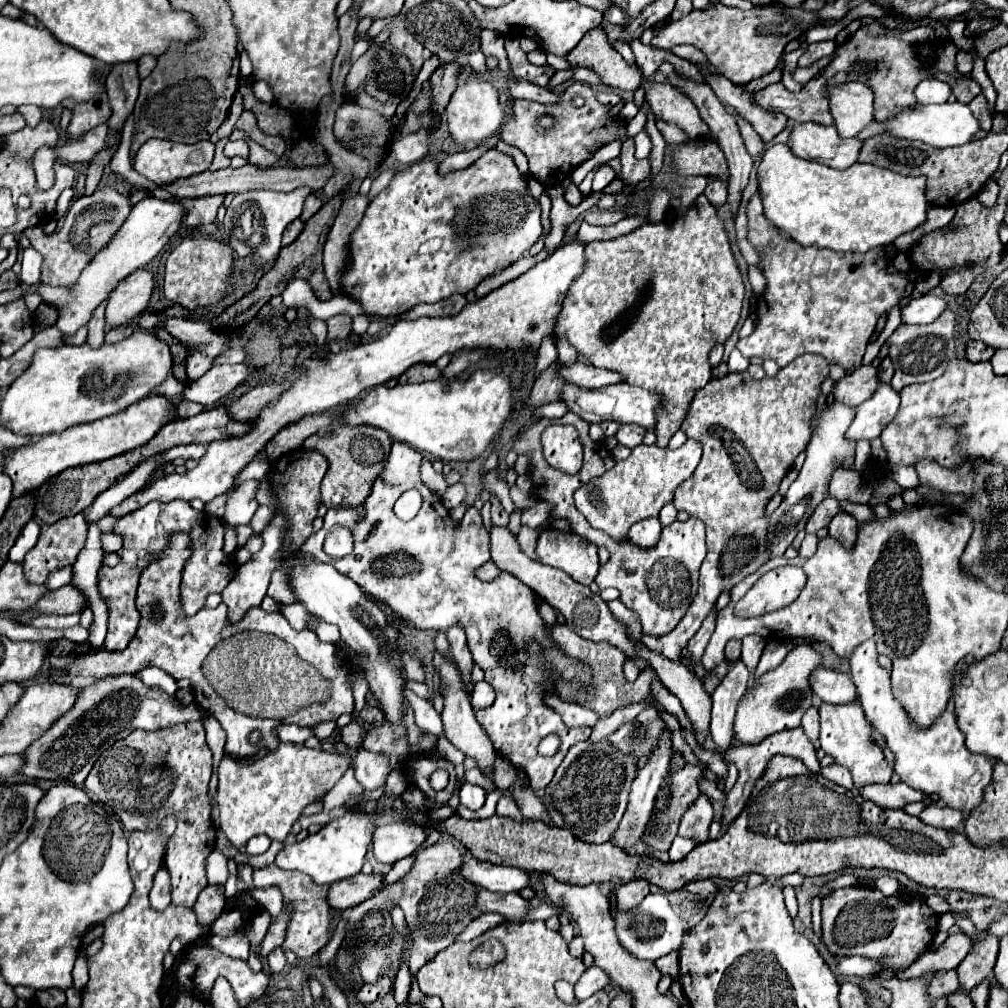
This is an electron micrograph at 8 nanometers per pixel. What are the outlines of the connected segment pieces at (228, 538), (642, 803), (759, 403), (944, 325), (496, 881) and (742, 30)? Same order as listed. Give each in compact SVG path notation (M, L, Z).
M225 526L225 546L223 546L223 550L227 550L229 554L231 552L235 552L235 548L237 548L237 532L235 532L235 526Z
M669 730L665 732L665 736L663 736L659 748L653 752L649 764L647 764L645 768L641 768L639 774L637 774L637 778L633 780L633 786L631 786L631 792L629 792L629 804L627 804L625 816L623 816L623 820L621 820L621 824L619 824L617 832L615 832L615 844L617 844L621 850L629 850L631 846L635 846L635 844L641 840L645 828L647 828L647 822L649 822L651 812L653 812L655 796L657 796L657 792L659 792L659 786L661 786L661 782L663 782L663 776L667 774L669 760L671 760L671 754L673 754L671 740L667 740L667 738L671 738L671 732L669 732Z
M803 354L789 366L781 368L781 372L775 378L763 378L753 380L749 372L735 372L727 374L723 378L713 378L705 388L701 388L689 408L689 414L683 422L683 430L689 438L701 440L703 444L703 458L689 480L679 484L673 504L677 510L685 510L689 516L701 518L707 526L707 556L701 566L699 576L699 592L691 602L691 608L679 622L679 626L663 636L653 634L641 634L643 644L647 648L671 658L679 660L681 650L687 646L689 638L699 630L703 618L715 604L717 596L723 590L731 590L739 580L755 572L761 564L767 562L767 554L763 552L763 542L767 538L767 516L765 516L765 504L769 498L779 490L781 478L789 472L793 466L793 460L811 440L811 418L821 394L821 382L829 378L829 364L823 360L823 356L817 354Z
M947 308L947 312L943 312L935 322L927 324L927 326L907 326L901 324L891 338L887 338L887 346L889 346L889 358L895 366L895 376L891 380L893 390L901 390L909 384L917 384L917 382L929 382L939 378L949 360L955 356L955 340L953 340L953 328L955 328L955 314Z
M467 856L457 870L459 876L463 876L467 882L485 888L489 892L519 892L527 886L529 876L519 868L509 866L497 866L491 862L475 860L473 856Z
M715 4L707 10L693 10L681 20L667 20L665 26L659 28L659 48L669 50L677 44L691 44L699 48L727 80L743 86L773 72L779 66L779 56L783 54L789 40L799 38L817 22L819 20L813 12L807 12L803 8L785 8L781 4L753 10Z

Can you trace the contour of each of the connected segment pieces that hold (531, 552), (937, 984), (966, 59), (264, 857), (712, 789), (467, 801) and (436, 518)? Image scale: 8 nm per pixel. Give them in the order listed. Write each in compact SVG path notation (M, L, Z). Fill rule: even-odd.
M523 526L523 528L521 528L521 532L517 534L517 540L519 540L519 544L521 544L521 550L523 550L529 558L533 558L533 560L539 560L539 558L537 558L537 554L535 554L537 536L539 536L539 534L537 534L535 530L527 528L527 526Z
M947 970L947 972L939 972L931 978L929 982L929 996L931 1000L937 1000L939 996L949 996L959 988L959 980L957 980L957 972L955 970Z
M959 52L959 54L957 54L957 70L963 72L963 74L969 78L969 76L971 76L971 68L973 68L973 64L971 64L971 54Z
M272 841L269 849L260 855L250 856L244 853L238 853L234 856L236 863L249 863L253 869L259 869L273 863L276 855L284 847L283 842Z
M699 780L699 790L701 790L701 794L705 794L709 800L723 800L723 802L725 802L725 794L721 794L721 790L715 786L715 782Z
M465 782L463 784L463 788L461 788L461 792L459 792L459 798L461 798L461 802L469 808L469 810L479 810L483 804L485 804L485 796L487 796L487 792L481 788L481 786L475 786L475 784L469 784L469 782Z
M395 442L391 456L387 458L383 478L373 484L373 492L365 506L359 510L329 510L325 516L325 526L307 538L307 542L297 550L297 556L331 564L337 572L343 572L355 580L363 592L387 604L413 628L447 630L453 624L463 628L473 662L485 672L485 680L497 692L495 704L477 710L475 716L489 734L495 750L513 762L513 766L519 766L529 774L533 790L541 790L551 782L567 750L573 744L587 740L591 728L567 728L561 716L543 704L543 694L551 692L551 684L545 682L547 678L543 672L535 668L531 660L527 660L525 644L529 638L537 638L543 646L543 658L555 666L557 674L585 690L591 686L591 672L579 660L563 654L547 636L535 604L535 596L521 580L505 571L492 582L475 578L473 570L489 560L489 532L481 524L481 514L469 506L463 522L453 526L447 508L435 494L427 490L427 486L423 486L419 474L421 464L421 452L407 444ZM409 488L417 488L423 494L423 506L413 520L403 522L395 516L393 504ZM339 524L351 530L353 552L343 558L331 558L323 550L323 540L329 530ZM555 732L561 736L561 750L553 758L539 756L537 744L541 738Z

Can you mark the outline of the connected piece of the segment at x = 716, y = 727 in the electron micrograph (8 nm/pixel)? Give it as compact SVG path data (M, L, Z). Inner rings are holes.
M739 660L733 668L729 668L727 676L719 684L719 688L713 692L713 714L711 714L711 738L717 746L717 750L723 754L731 748L733 740L733 716L739 698L747 690L749 670Z

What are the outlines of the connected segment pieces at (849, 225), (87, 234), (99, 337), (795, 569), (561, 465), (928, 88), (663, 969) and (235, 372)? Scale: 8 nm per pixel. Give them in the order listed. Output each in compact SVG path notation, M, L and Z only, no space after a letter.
M775 144L763 154L757 182L767 220L801 246L831 248L835 252L867 252L891 244L897 236L923 224L929 208L923 176L901 176L873 164L855 164L847 170L835 170L795 156L787 144Z
M99 188L91 196L81 196L71 204L65 216L65 224L59 232L45 234L41 226L27 228L25 236L31 240L31 246L43 256L41 282L49 286L69 288L79 278L79 272L87 266L87 260L91 260L91 256L99 252L99 248L103 248L103 244L107 244L107 240L111 240L111 236L121 228L129 212L131 206L127 196L119 194L113 188Z
M103 302L97 310L95 316L89 320L87 328L89 328L89 336L87 336L87 344L91 344L91 348L99 348L105 342L105 304Z
M799 566L775 568L755 582L743 600L739 600L735 612L739 612L743 618L751 618L779 610L799 596L805 580L805 572Z
M553 424L543 432L543 454L547 462L563 472L577 472L577 456L567 456L567 426Z
M925 78L915 88L915 96L919 104L943 104L947 102L949 94L951 94L949 84L939 82L935 78Z
M671 952L655 961L656 968L662 975L670 975L673 980L679 977L679 952Z
M223 364L207 370L199 380L185 382L181 400L199 402L203 406L213 406L225 398L237 384L251 376L259 376L253 368L245 364Z

